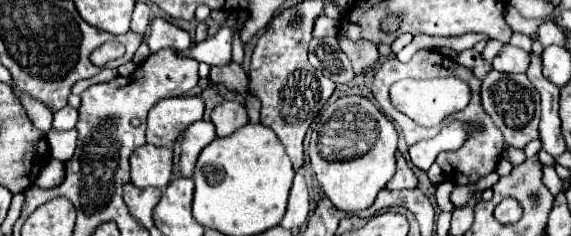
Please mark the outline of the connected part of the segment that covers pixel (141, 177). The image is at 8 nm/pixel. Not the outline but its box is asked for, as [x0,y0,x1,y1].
[130,145,172,189]

